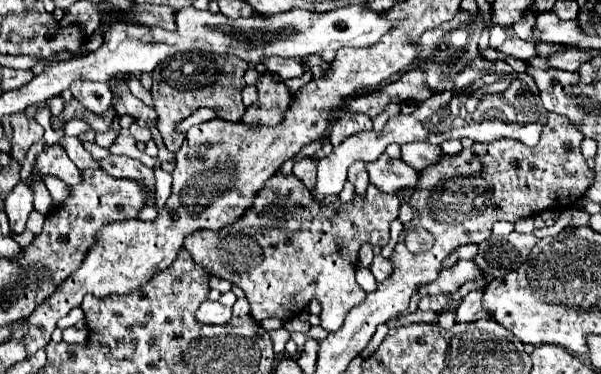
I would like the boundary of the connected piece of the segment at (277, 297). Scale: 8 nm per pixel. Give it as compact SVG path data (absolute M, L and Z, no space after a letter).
M277 173L255 195L253 207L249 207L249 211L239 221L219 231L197 231L185 237L183 247L209 275L227 279L233 285L241 287L251 305L251 317L255 317L257 321L263 321L267 317L277 317L283 321L297 317L315 297L323 305L321 325L329 327L329 331L333 333L341 329L341 323L345 321L349 309L357 307L357 303L365 299L365 291L355 281L355 269L363 241L381 243L383 247L389 241L391 221L399 217L399 207L401 199L395 193L377 191L377 187L371 185L367 187L365 195L355 195L348 203L313 203L309 189L299 177L295 177L293 173Z

